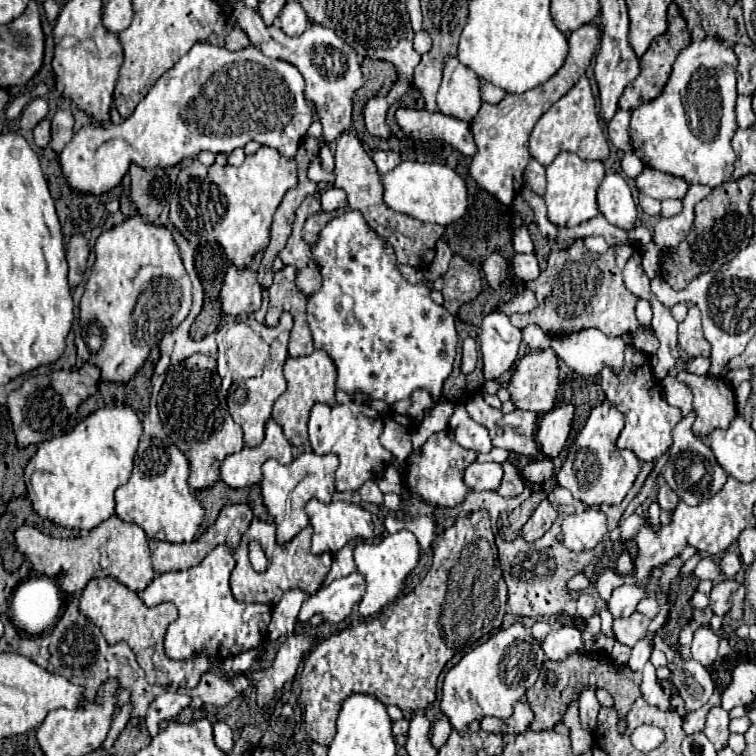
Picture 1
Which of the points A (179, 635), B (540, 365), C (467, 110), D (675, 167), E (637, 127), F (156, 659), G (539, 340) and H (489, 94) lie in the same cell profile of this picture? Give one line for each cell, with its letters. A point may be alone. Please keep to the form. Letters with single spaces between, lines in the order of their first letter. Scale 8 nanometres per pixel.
A
B
C
D E
F
G
H

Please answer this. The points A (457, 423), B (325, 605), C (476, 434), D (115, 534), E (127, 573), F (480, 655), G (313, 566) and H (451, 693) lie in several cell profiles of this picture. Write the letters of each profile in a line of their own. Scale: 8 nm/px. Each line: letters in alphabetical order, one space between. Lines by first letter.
A C
B
D E
F H
G

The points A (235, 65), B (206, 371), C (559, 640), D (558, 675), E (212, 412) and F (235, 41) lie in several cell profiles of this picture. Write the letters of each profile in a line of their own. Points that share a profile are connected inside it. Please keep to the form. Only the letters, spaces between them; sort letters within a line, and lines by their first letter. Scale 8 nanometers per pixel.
A
B E
C
D
F

